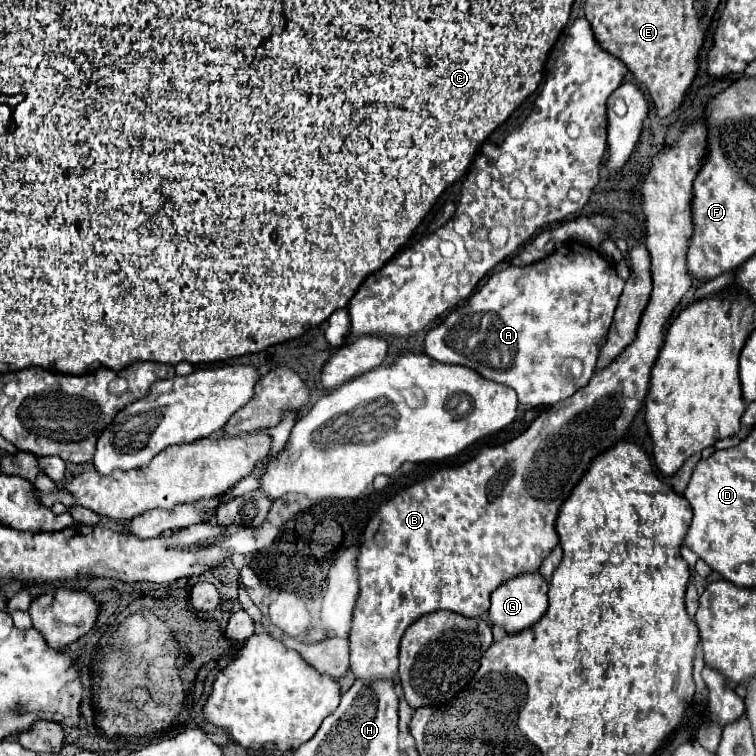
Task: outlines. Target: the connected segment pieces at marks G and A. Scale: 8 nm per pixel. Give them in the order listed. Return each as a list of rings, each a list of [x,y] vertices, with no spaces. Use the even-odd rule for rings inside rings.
[[[522,574],[508,584],[498,586],[492,592],[492,606],[490,606],[490,620],[506,630],[506,634],[518,634],[532,624],[536,624],[544,612],[548,610],[548,582],[540,574]]]
[[[578,242],[572,246],[564,244],[540,262],[508,266],[494,272],[488,282],[466,300],[466,304],[456,308],[440,326],[426,334],[424,350],[436,362],[462,364],[480,372],[488,380],[508,384],[516,390],[518,402],[524,406],[552,406],[586,386],[594,374],[598,350],[612,324],[622,288],[624,280],[596,250]]]

